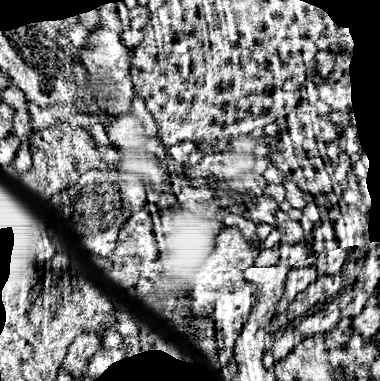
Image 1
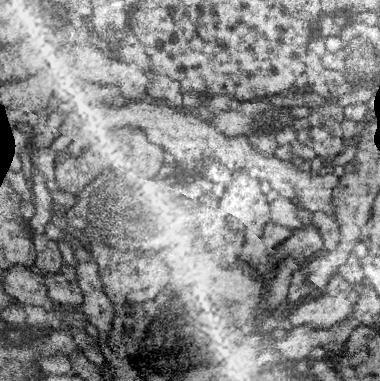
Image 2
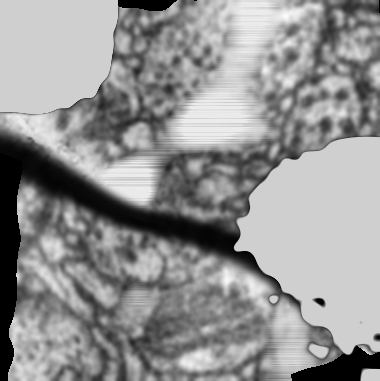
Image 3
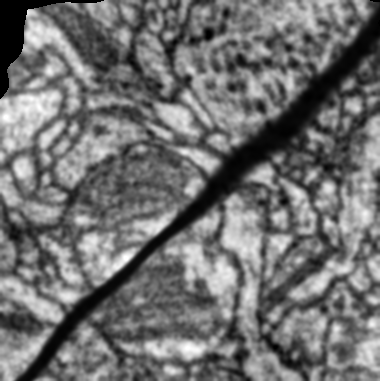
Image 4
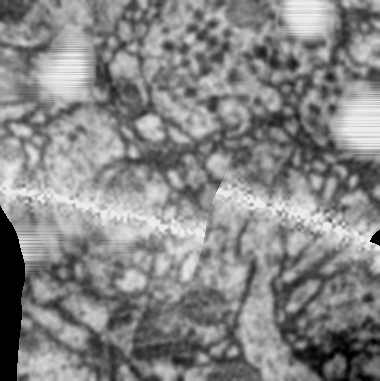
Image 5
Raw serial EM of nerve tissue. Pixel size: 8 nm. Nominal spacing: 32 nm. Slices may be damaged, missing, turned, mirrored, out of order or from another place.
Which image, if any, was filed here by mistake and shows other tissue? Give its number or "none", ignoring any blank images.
none

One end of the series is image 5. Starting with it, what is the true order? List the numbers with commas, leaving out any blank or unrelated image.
5, 3, 1, 4, 2

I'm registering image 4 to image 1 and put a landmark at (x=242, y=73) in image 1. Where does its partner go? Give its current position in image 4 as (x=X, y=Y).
(x=288, y=76)

